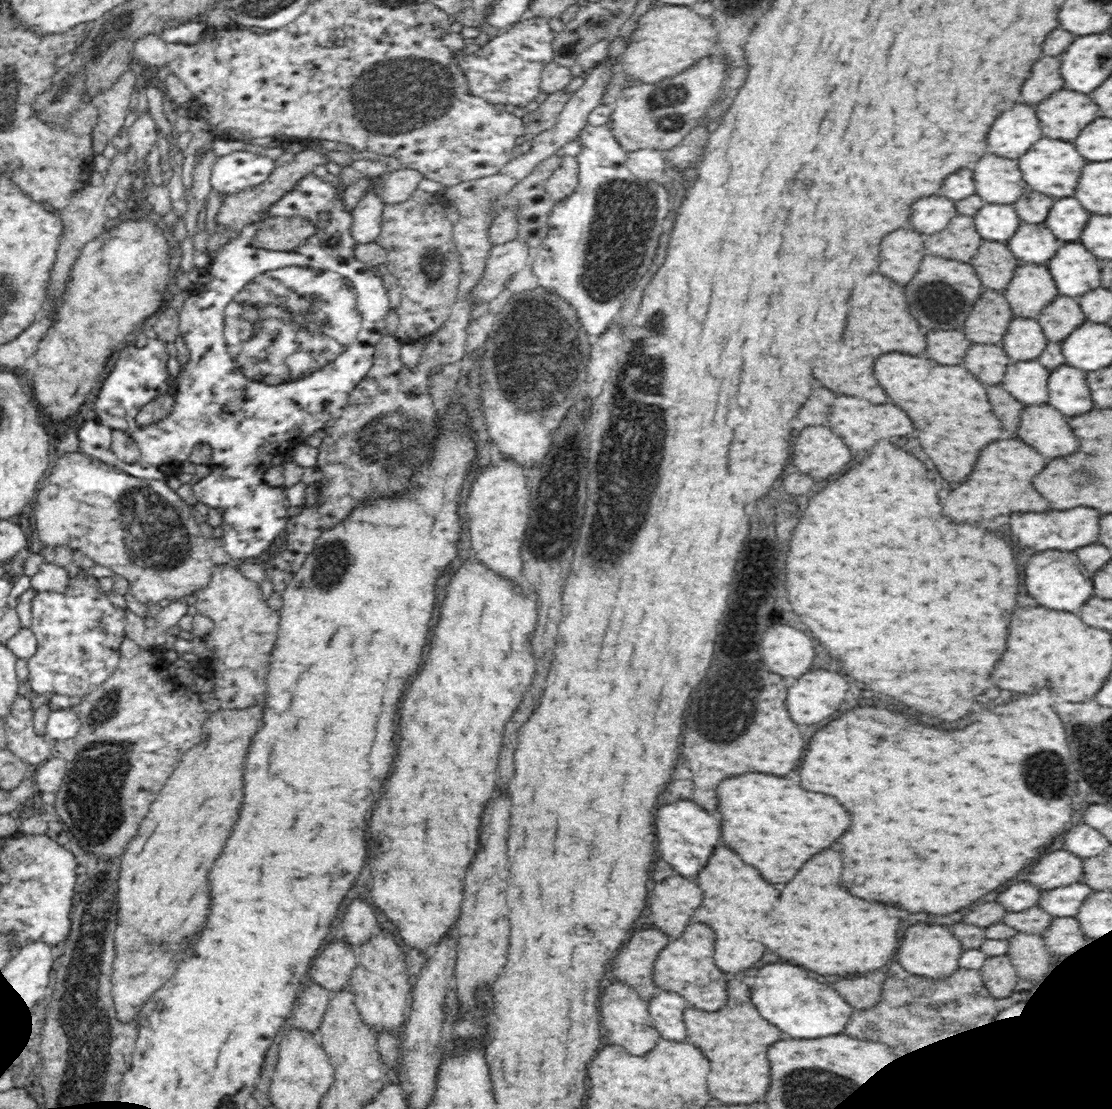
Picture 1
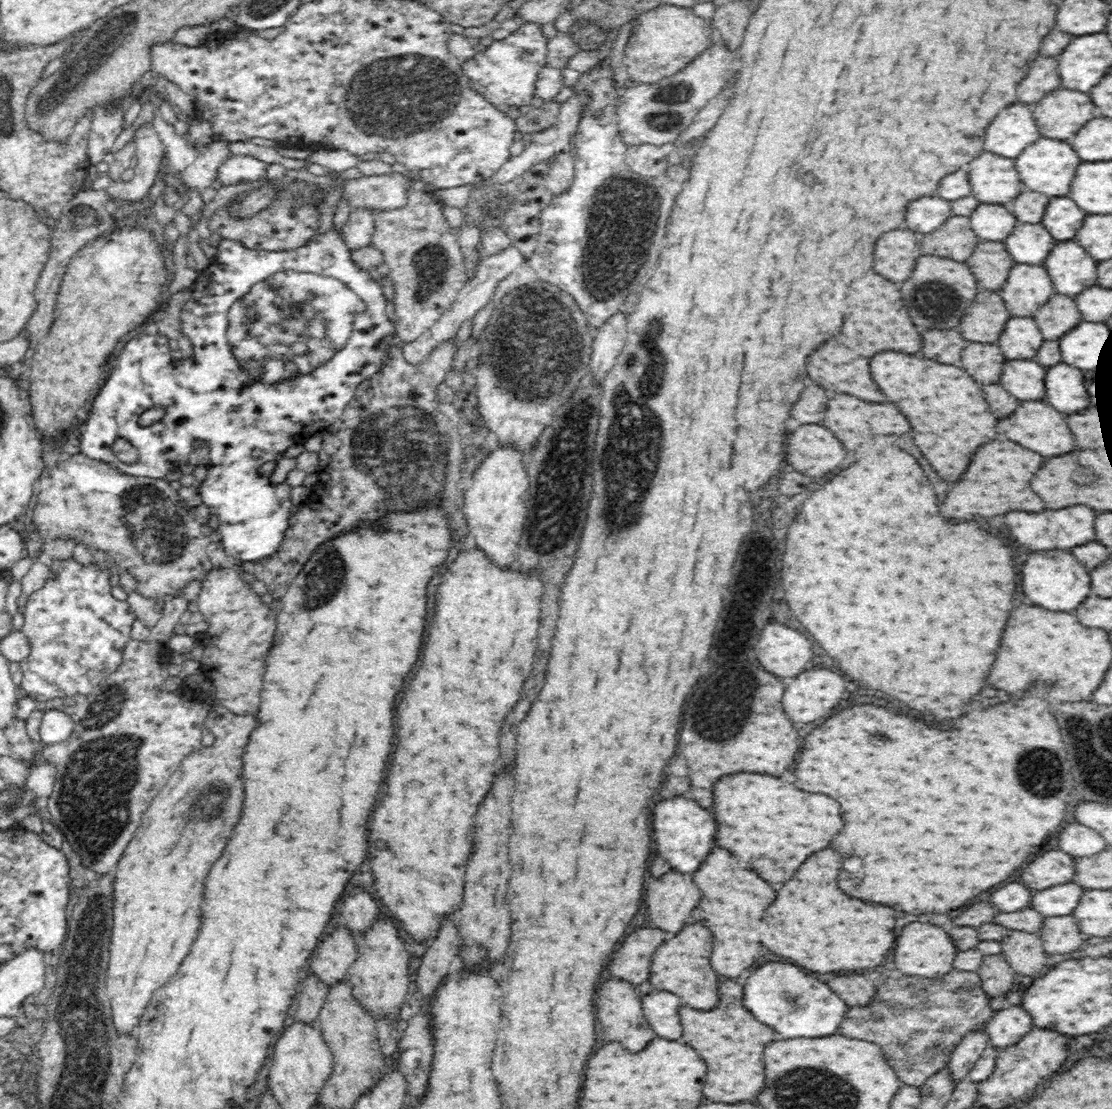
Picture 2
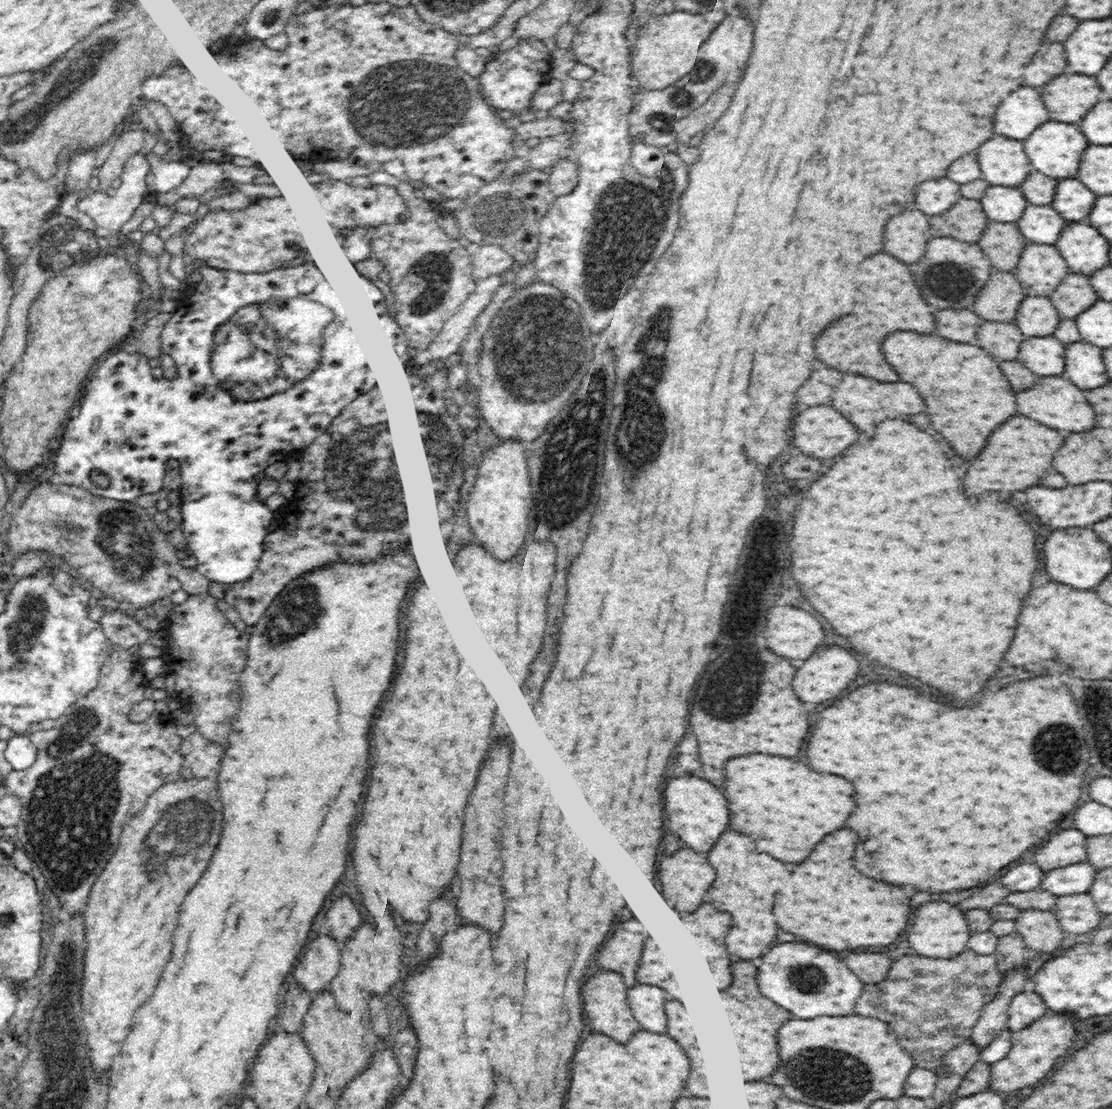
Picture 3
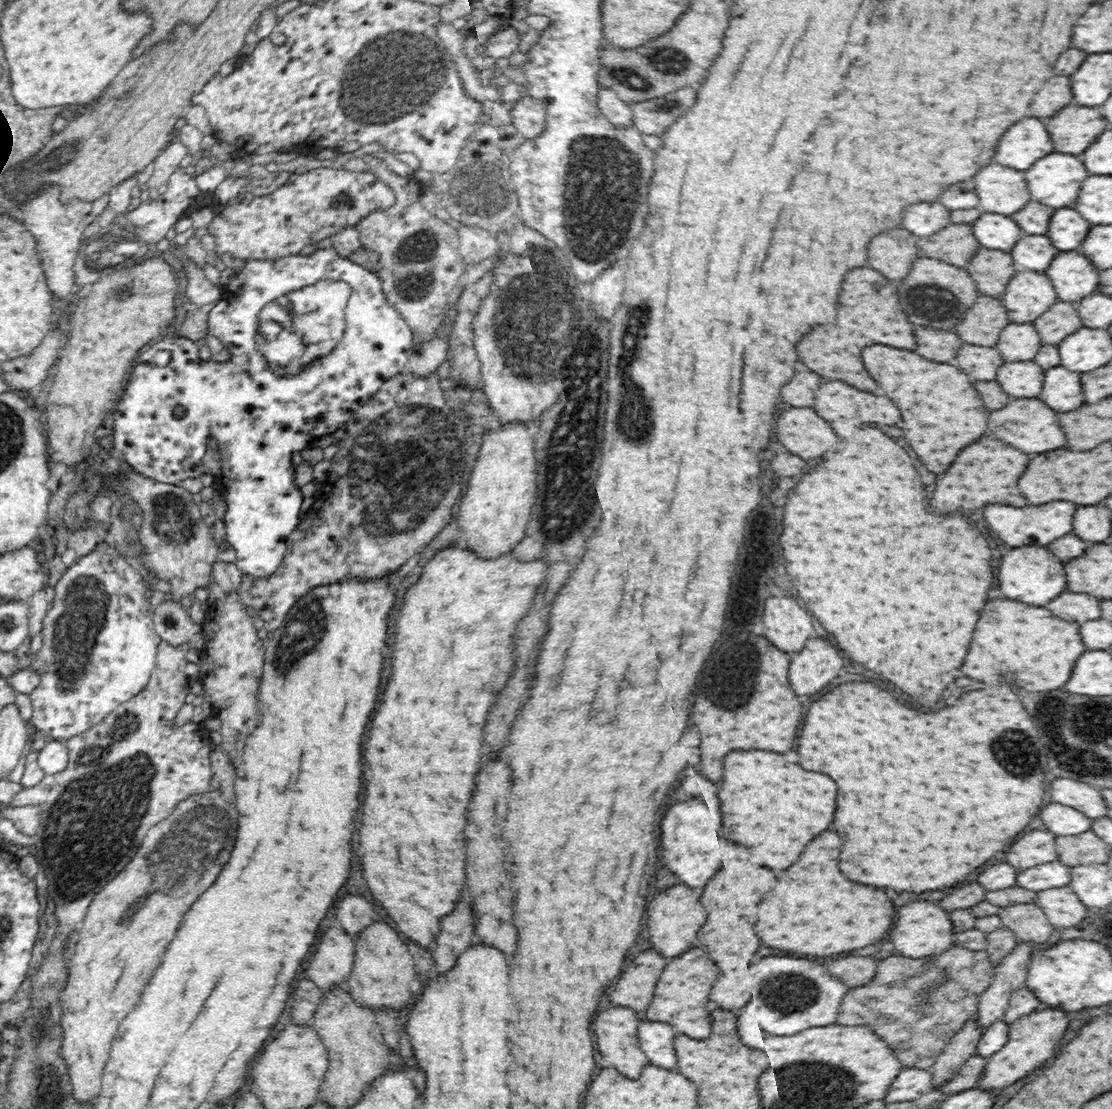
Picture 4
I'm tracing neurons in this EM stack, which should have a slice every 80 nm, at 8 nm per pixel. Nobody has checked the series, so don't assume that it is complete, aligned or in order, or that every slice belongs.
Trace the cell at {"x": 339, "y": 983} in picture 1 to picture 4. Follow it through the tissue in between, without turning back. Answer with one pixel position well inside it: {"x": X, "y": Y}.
{"x": 330, "y": 966}

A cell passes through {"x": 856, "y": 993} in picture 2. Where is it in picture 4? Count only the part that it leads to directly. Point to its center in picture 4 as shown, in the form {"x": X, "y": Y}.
{"x": 856, "y": 972}

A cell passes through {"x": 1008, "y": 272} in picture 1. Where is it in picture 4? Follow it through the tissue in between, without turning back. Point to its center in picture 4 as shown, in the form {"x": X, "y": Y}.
{"x": 991, "y": 270}

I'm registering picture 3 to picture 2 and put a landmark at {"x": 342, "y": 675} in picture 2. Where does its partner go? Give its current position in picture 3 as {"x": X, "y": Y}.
{"x": 319, "y": 697}

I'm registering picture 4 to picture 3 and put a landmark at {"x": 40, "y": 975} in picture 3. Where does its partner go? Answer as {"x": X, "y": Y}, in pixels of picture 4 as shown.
{"x": 30, "y": 979}

